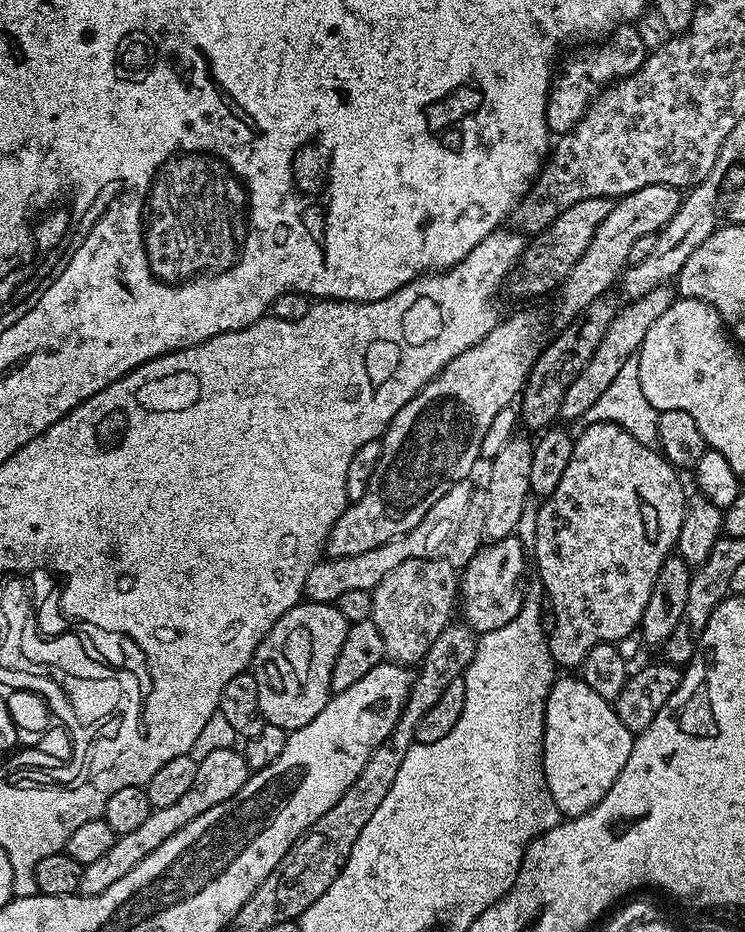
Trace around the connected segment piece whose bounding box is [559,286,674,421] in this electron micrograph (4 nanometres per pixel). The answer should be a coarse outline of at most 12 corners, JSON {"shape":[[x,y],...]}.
{"shape":[[663,286],[617,311],[598,350],[562,398],[561,421],[579,421],[639,353],[666,314]]}

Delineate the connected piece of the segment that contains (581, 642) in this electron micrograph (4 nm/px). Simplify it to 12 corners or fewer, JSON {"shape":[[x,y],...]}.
{"shape":[[610,422],[536,509],[552,660],[639,629],[688,509]]}

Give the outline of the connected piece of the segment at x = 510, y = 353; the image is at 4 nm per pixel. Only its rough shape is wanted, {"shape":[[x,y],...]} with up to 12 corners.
{"shape":[[505,315],[394,414],[327,555],[414,530],[523,393],[539,318]]}

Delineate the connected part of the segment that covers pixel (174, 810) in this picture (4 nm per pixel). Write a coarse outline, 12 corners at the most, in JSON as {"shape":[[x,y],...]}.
{"shape":[[243,751],[197,763],[190,790],[153,808],[84,865],[79,895],[102,894],[198,814],[242,790]]}

